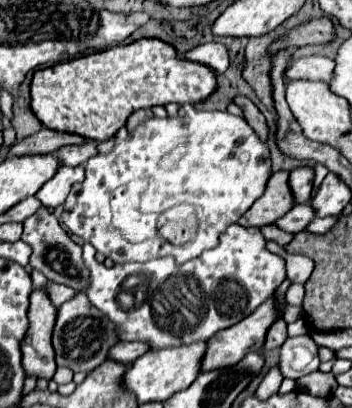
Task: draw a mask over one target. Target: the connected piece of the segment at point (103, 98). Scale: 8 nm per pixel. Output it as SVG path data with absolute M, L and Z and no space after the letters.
M139 39L129 45L115 45L105 51L97 51L85 57L77 57L65 63L57 63L47 69L39 69L31 79L31 111L47 127L59 133L75 133L91 141L111 139L127 121L129 113L155 105L195 105L207 99L215 91L215 75L209 67L193 61L179 59L177 51L159 39Z

